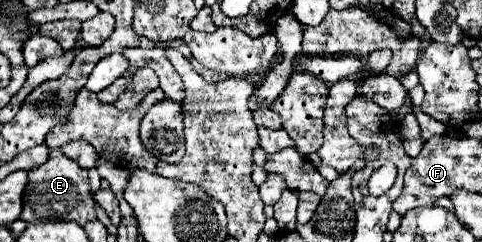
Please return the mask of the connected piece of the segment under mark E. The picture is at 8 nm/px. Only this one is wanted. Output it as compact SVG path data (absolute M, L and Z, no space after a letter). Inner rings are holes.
M52 150L50 160L46 164L42 164L40 168L32 168L28 172L28 186L24 192L24 208L20 218L26 222L74 220L80 226L84 226L90 220L96 220L94 200L90 196L88 172L70 158L66 158L60 150Z

